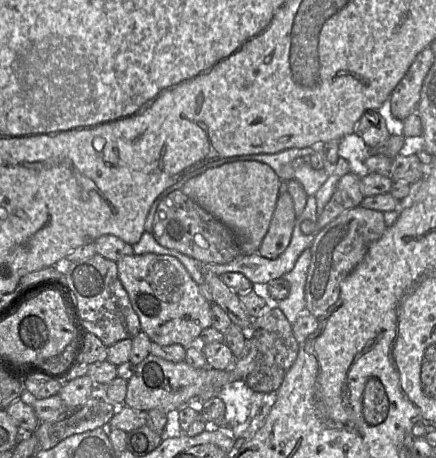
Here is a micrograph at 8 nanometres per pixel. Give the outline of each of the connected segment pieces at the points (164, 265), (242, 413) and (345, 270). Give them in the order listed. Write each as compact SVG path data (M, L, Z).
M146 253L125 256L116 263L119 280L128 294L132 308L138 315L142 332L146 333L152 342L160 346L179 344L184 348L199 345L201 331L212 325L212 304L202 296L199 285L193 281L180 261L169 255Z
M245 380L227 384L218 393L217 397L225 404L224 420L231 431L246 420L253 394L254 391L248 387Z
M359 205L342 212L315 235L310 247L311 260L305 284L306 312L319 318L337 302L342 282L386 228L382 211Z

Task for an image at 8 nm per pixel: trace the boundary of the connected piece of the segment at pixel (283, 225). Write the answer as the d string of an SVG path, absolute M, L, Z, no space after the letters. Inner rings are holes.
M281 182L280 194L269 229L257 252L260 256L268 259L276 259L286 250L295 226L294 203L286 189L287 182Z

